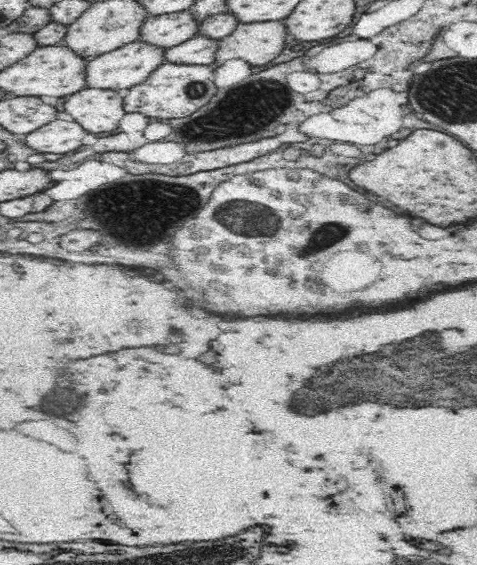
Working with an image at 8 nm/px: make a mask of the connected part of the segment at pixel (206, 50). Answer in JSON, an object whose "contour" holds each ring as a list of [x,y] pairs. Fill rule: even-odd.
{"contour":[[[202,33],[167,49],[167,61],[170,63],[214,64],[221,46],[221,39]]]}

